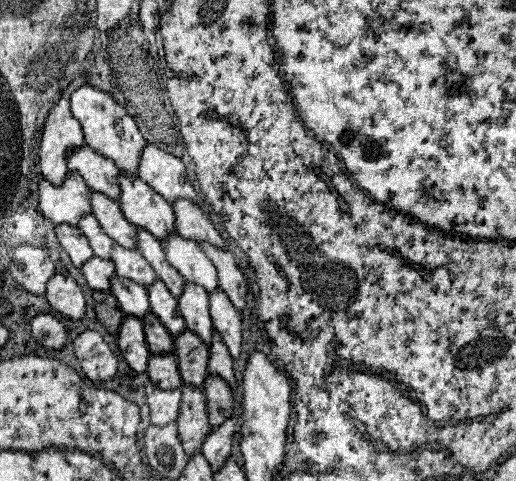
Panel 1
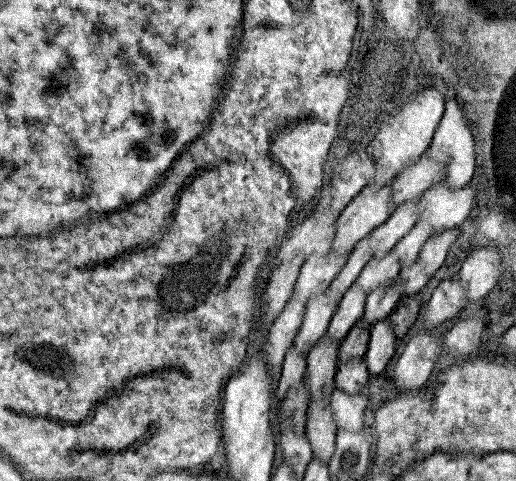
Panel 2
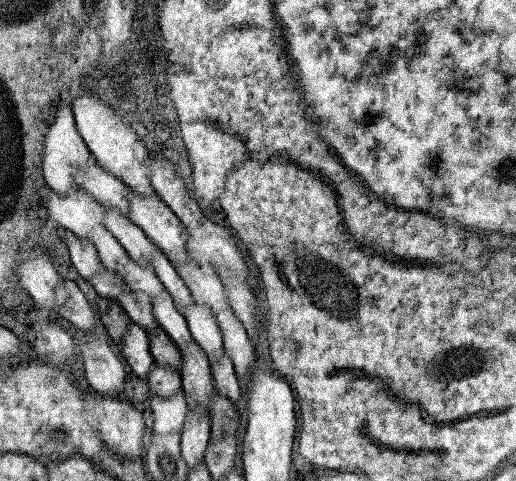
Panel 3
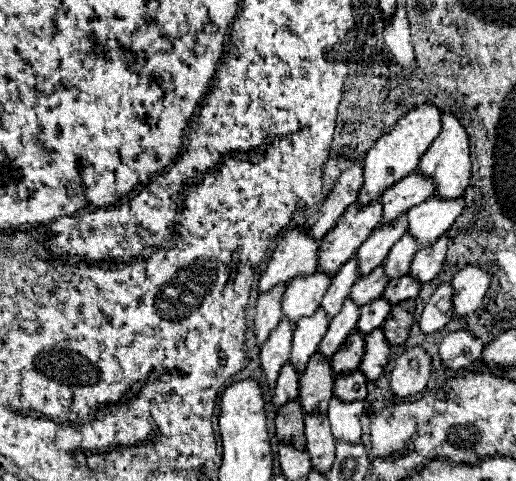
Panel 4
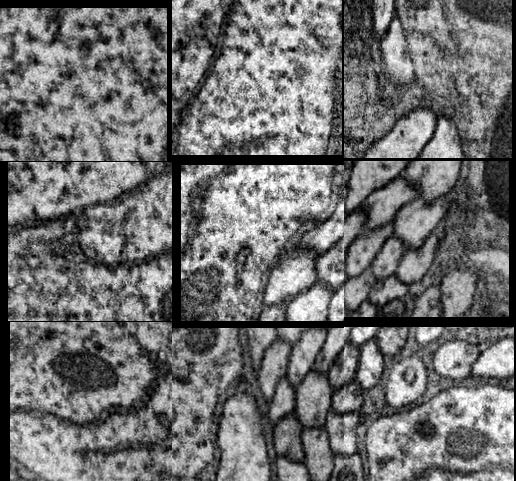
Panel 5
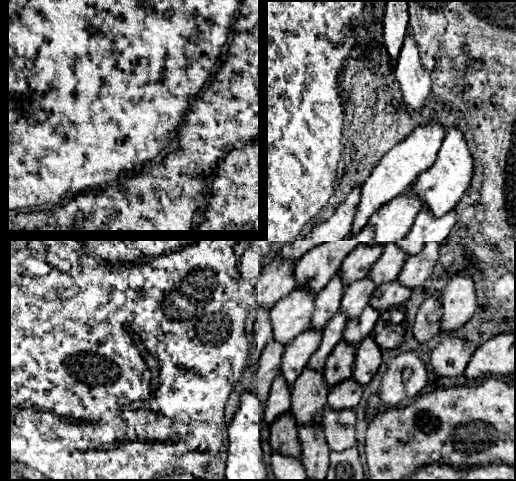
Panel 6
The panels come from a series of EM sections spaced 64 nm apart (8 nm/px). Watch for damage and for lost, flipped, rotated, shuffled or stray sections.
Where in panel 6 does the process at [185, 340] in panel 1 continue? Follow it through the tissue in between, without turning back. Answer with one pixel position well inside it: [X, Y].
[310, 392]

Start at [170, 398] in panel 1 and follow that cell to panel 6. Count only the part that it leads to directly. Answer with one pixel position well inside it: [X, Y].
[339, 425]

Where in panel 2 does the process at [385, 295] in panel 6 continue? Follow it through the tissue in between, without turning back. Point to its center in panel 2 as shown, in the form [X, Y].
[412, 280]

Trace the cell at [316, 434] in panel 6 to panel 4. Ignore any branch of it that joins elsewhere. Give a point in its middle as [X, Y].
[321, 444]

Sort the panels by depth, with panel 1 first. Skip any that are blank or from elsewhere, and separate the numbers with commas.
1, 2, 3, 4, 5, 6

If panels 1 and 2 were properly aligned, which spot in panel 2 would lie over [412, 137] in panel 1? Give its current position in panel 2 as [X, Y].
[103, 137]

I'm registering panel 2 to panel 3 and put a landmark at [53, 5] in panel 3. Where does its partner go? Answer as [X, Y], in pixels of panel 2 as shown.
[462, 5]

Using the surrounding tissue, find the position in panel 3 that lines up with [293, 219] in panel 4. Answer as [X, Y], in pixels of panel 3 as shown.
[222, 219]

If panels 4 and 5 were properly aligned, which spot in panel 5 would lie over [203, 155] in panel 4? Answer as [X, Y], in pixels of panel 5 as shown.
[200, 149]

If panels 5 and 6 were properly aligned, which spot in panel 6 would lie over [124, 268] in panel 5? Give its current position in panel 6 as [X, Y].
[127, 264]

